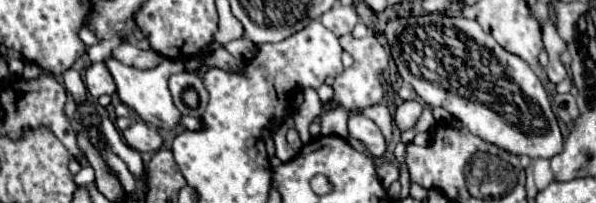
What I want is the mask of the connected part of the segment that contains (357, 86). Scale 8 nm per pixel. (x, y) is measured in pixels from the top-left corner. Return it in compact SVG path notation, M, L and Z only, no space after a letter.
M345 34L339 38L339 44L345 52L351 54L353 58L353 64L349 68L345 68L337 78L335 78L335 84L332 85L334 95L332 99L323 104L322 107L325 111L332 108L333 104L340 105L348 110L357 110L359 108L366 108L378 104L384 97L384 89L379 80L383 68L387 68L387 62L389 62L389 56L387 52L383 50L383 46L377 42L375 34L369 34L365 38L355 38L353 34Z

